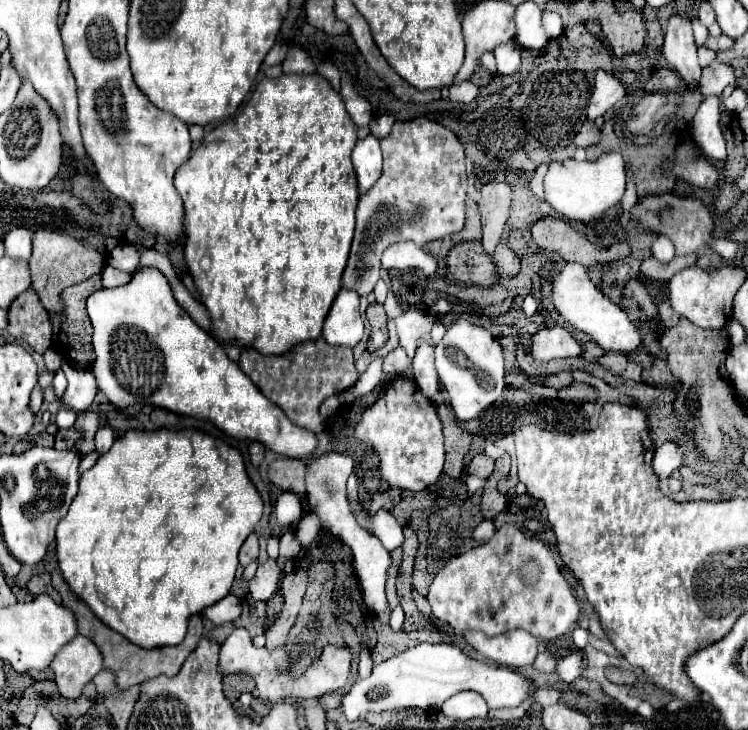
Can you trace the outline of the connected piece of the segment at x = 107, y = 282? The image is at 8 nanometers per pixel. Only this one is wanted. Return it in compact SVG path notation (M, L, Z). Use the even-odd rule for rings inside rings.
M104 265L100 271L102 277L102 287L120 287L128 281L128 277L132 277L132 273L124 273L118 269L112 269L110 265Z

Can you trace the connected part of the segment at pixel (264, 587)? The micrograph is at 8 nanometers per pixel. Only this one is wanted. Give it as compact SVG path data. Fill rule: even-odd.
M268 559L266 563L258 565L258 571L254 579L250 581L250 595L258 601L268 601L274 591L278 589L278 581L282 577L282 571L274 559Z

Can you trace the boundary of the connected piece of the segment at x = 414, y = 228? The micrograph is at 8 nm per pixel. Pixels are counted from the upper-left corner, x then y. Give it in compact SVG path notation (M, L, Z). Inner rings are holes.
M426 117L396 121L392 133L380 139L380 145L384 155L382 177L360 197L356 233L342 275L342 289L352 289L360 297L366 297L380 279L380 257L388 245L414 241L418 247L424 247L464 227L464 147L452 131Z

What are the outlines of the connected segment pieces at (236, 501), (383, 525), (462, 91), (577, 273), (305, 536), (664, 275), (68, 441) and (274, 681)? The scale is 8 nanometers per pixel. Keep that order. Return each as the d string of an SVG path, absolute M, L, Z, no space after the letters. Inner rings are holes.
M130 429L122 437L114 441L108 453L100 455L96 465L88 469L80 477L78 493L70 505L68 515L58 523L56 529L56 555L58 567L66 579L66 583L76 591L76 595L104 621L110 629L116 629L120 635L128 637L136 645L144 645L146 649L152 645L178 645L186 633L186 621L192 613L200 613L204 607L218 603L224 599L234 583L234 573L238 569L238 551L246 537L254 533L256 525L262 517L262 497L258 495L254 483L250 481L242 453L230 445L224 445L218 437L202 433L198 429Z
M352 505L351 511L361 526L363 526L363 523L372 523L374 525L376 537L382 541L382 545L388 551L392 551L392 549L402 545L402 541L404 541L402 525L392 517L390 511L378 511L378 513L371 514L368 511L366 512L362 506L360 506L360 509L356 509ZM362 513L366 513L367 516L365 517Z
M462 81L458 85L450 87L450 101L458 103L472 103L478 95L478 87L472 81Z
M566 263L564 269L552 275L552 305L572 329L590 335L592 341L596 341L606 351L630 353L636 351L642 343L640 333L632 325L628 315L600 293L600 289L588 279L586 267L582 267L580 263Z
M308 513L308 515L304 515L304 517L298 521L298 525L296 525L296 535L298 535L300 543L302 543L304 547L308 547L308 545L318 537L320 529L322 529L322 523L320 523L318 515L316 515L316 513Z
M684 255L684 257L674 257L670 263L662 265L658 263L656 259L648 257L642 261L640 265L640 273L646 277L646 279L652 279L652 281L670 281L678 271L682 269L688 269L696 263L696 257L692 255Z
M70 427L70 429L60 429L58 435L56 435L54 447L56 447L58 451L62 451L62 449L74 449L80 439L82 439L82 433L80 433L78 429L74 429L74 427Z
M238 627L234 629L234 633L222 643L222 649L220 649L220 661L218 661L218 671L222 677L226 675L232 675L232 673L246 673L250 675L254 681L256 681L256 695L262 697L264 701L270 701L270 703L280 703L280 701L286 701L286 697L280 697L284 695L284 691L288 691L288 685L282 685L282 677L280 677L280 663L284 663L286 659L286 653L284 649L274 649L274 651L268 651L268 649L256 649L250 641L250 635L244 627Z

